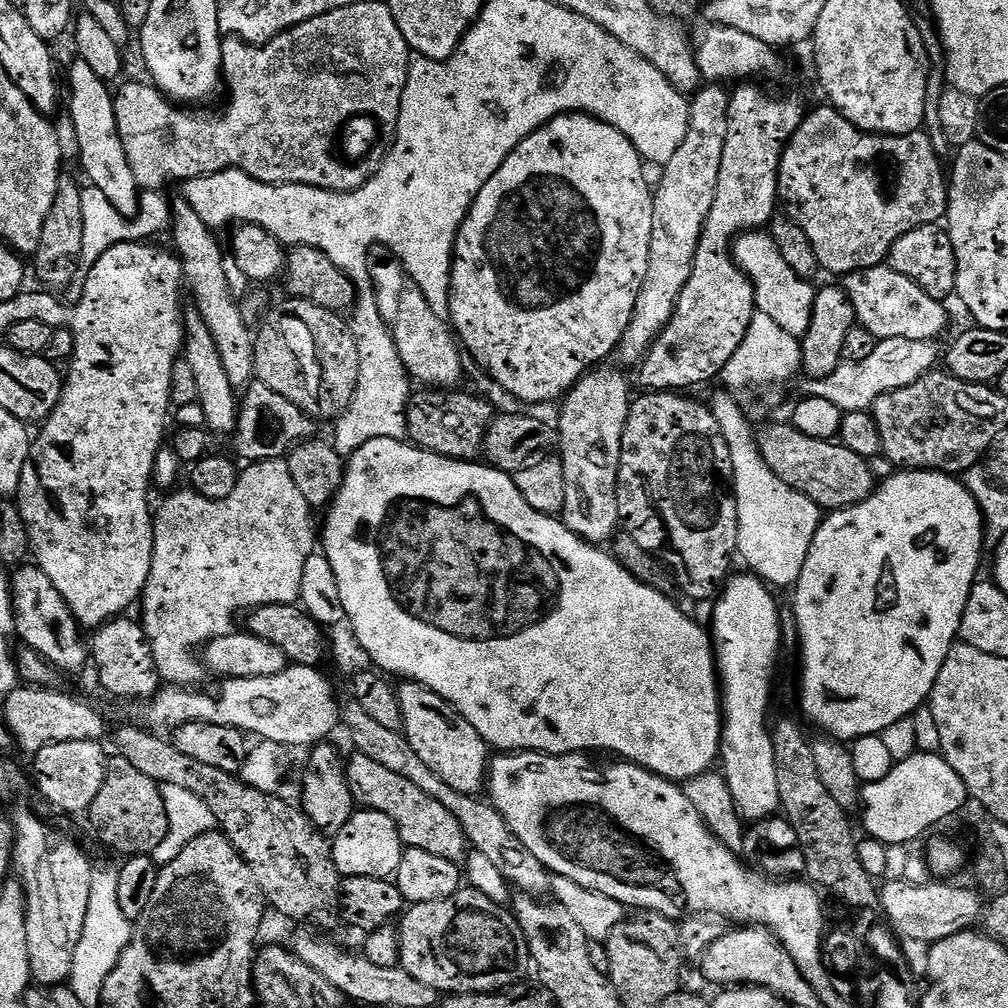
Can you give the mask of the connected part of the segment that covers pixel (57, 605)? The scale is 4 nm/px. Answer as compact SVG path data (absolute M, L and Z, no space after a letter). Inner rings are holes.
M28 562L15 569L11 573L10 579L12 582L12 605L16 615L15 635L18 637L19 643L25 647L33 648L38 654L42 654L42 658L46 658L61 673L80 672L87 664L89 667L90 648L86 643L85 633L74 618L66 598L62 598L62 594L58 594L58 586L54 586L54 582L50 582L46 570L42 570L35 562Z

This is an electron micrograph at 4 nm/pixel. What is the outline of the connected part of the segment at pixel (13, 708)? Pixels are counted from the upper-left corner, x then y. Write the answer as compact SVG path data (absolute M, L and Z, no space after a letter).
M18 686L3 704L2 716L8 722L13 741L17 745L21 744L28 754L35 754L38 750L58 742L101 739L100 735L104 732L103 714L94 705L60 691L35 686Z

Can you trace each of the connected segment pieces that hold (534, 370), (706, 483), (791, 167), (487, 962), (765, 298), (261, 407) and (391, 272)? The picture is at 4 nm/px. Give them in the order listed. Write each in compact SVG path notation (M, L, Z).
M569 112L562 116L555 116L549 124L543 124L538 130L534 130L534 134L527 136L512 151L510 158L506 158L506 162L502 162L502 166L498 166L494 178L490 178L490 182L486 182L486 186L482 186L478 198L472 203L467 218L460 226L460 233L456 236L456 250L452 258L452 295L450 297L452 307L454 306L452 324L455 335L458 337L459 343L466 349L467 355L469 357L472 355L514 399L525 400L528 404L548 404L551 400L556 399L559 401L567 396L568 391L580 381L581 376L593 371L597 366L603 365L607 361L604 359L611 352L613 355L619 349L620 340L626 334L626 326L630 326L630 318L634 314L634 306L638 302L642 282L646 278L646 266L650 262L650 234L654 230L654 206L652 205L654 192L650 184L648 188L648 180L644 177L644 168L646 169L645 161L641 160L638 150L630 142L630 138L626 138L626 134L622 134L622 130L618 130L612 124L607 124L605 120L599 120L597 116L589 116L582 112Z
M648 390L640 395L633 399L632 408L628 411L626 418L626 430L622 430L622 454L618 466L616 493L618 494L618 514L623 531L628 532L630 538L634 538L634 542L638 542L638 546L642 546L642 550L650 550L650 554L654 554L668 565L681 593L684 591L692 600L710 599L709 601L711 601L723 589L733 571L732 556L734 560L737 555L738 510L736 509L736 487L732 484L734 466L730 462L730 446L726 446L726 434L722 434L722 426L716 415L713 414L711 407L707 403L699 404L698 401L691 400L688 397L691 395L681 394L676 390L670 392Z
M831 106L816 108L807 113L804 121L798 126L798 130L788 139L788 145L784 147L782 162L780 163L780 190L779 199L788 203L787 211L796 224L806 230L806 238L810 238L810 246L814 246L814 254L818 254L818 262L826 273L833 272L836 278L843 278L850 272L857 272L863 268L874 268L883 265L888 259L890 246L902 238L902 234L910 234L918 226L927 224L940 224L948 215L948 180L946 168L940 165L940 156L936 153L933 137L927 131L911 132L901 136L879 136L876 132L864 132L854 122L846 119L842 113Z
M471 886L461 887L450 898L442 898L438 902L411 905L399 917L398 931L402 949L399 967L438 994L500 992L503 988L521 983L525 979L524 975L533 967L528 943L515 915L505 905L494 902Z
M757 230L736 237L732 246L732 259L752 279L757 309L774 318L774 322L778 322L778 326L782 326L786 334L802 338L810 326L817 289L811 288L813 285L809 281L786 266L782 254L778 254L778 246L772 235L767 231Z
M259 382L249 384L239 405L240 417L236 420L234 441L236 440L235 455L241 461L278 460L287 457L297 444L303 444L317 435L317 421L302 410L298 410L298 406L290 402L290 398L282 398L278 390L270 390L270 386L265 384Z
M379 246L372 249L371 252L368 253L368 273L372 276L372 283L376 289L376 301L378 302L378 306L380 307L380 313L382 314L382 318L387 322L388 324L388 330L391 332L392 337L394 338L394 346L398 350L398 354L402 358L402 362L404 363L404 369L408 371L409 377L413 381L419 382L421 380L421 385L424 386L431 386L433 389L436 390L452 390L457 387L456 384L459 382L460 379L464 376L464 360L465 357L462 355L462 348L461 345L458 343L457 337L454 335L453 329L450 327L449 321L446 319L446 321L443 320L442 317L439 316L437 305L431 304L428 299L426 298L426 294L424 291L420 289L414 282L414 278L407 272L407 270L404 268L404 265L400 263L399 260L396 259L396 255L390 251L389 248L381 248Z

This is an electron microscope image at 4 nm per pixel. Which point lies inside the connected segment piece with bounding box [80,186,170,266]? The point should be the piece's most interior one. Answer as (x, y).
(103, 227)

